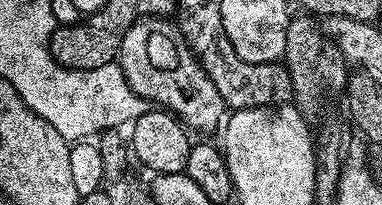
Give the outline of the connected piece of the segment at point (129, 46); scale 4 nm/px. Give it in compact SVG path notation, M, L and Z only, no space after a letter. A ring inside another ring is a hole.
M147 17L134 23L120 44L118 64L133 91L148 98L153 106L180 118L189 130L208 133L221 128L226 117L222 95L218 95L218 87L214 87L210 75L200 66L200 60L192 54L171 20Z

